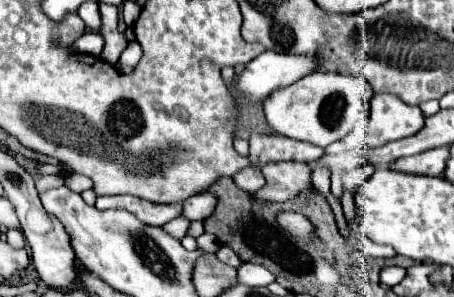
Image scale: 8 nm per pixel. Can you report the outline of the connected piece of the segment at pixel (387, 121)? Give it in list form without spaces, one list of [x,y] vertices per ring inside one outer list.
[[[392,93],[374,95],[370,111],[370,141],[368,145],[384,145],[394,139],[404,139],[418,133],[424,125],[420,107],[406,105]]]

